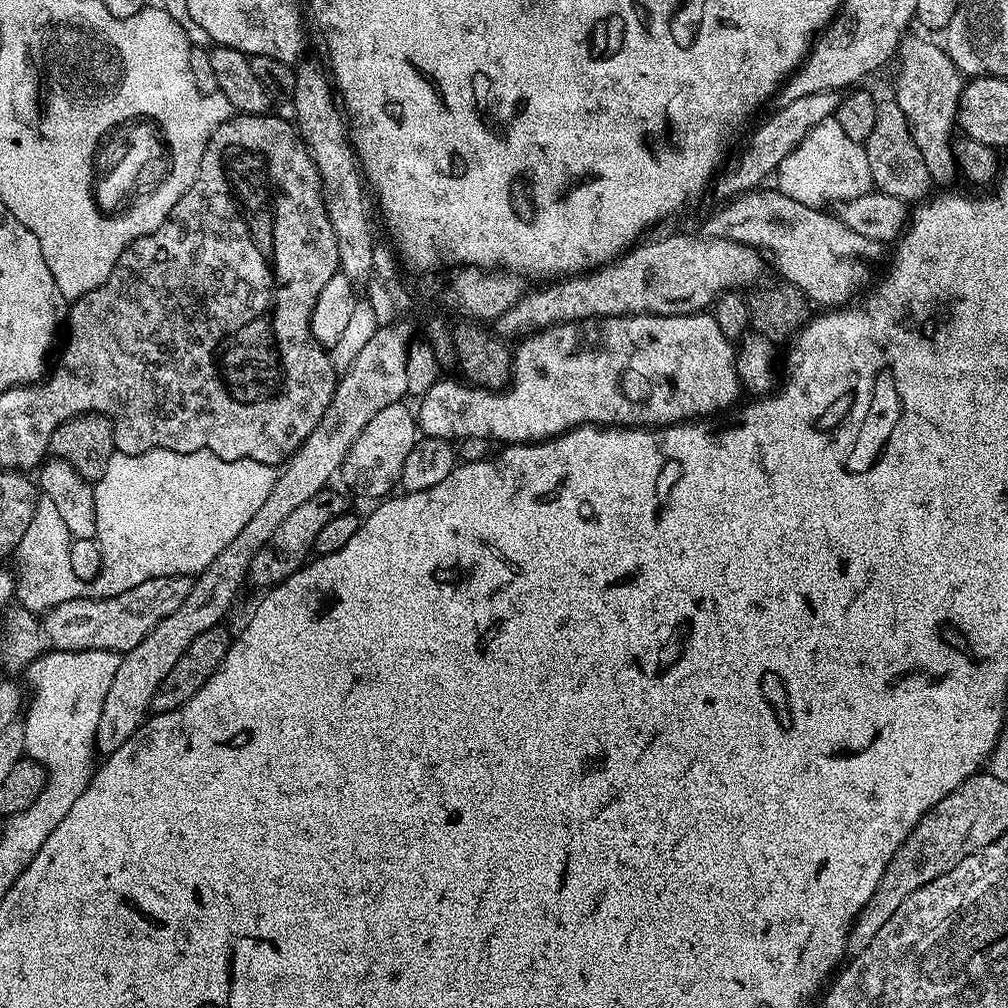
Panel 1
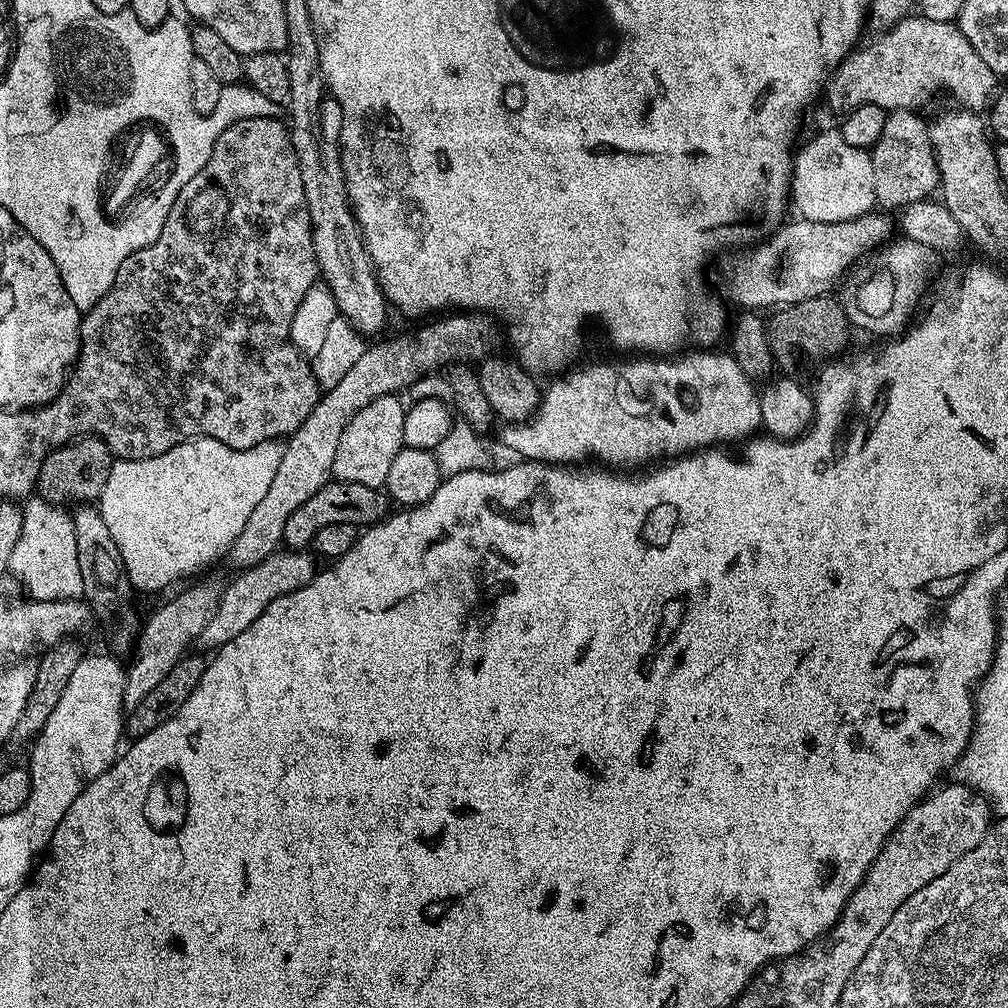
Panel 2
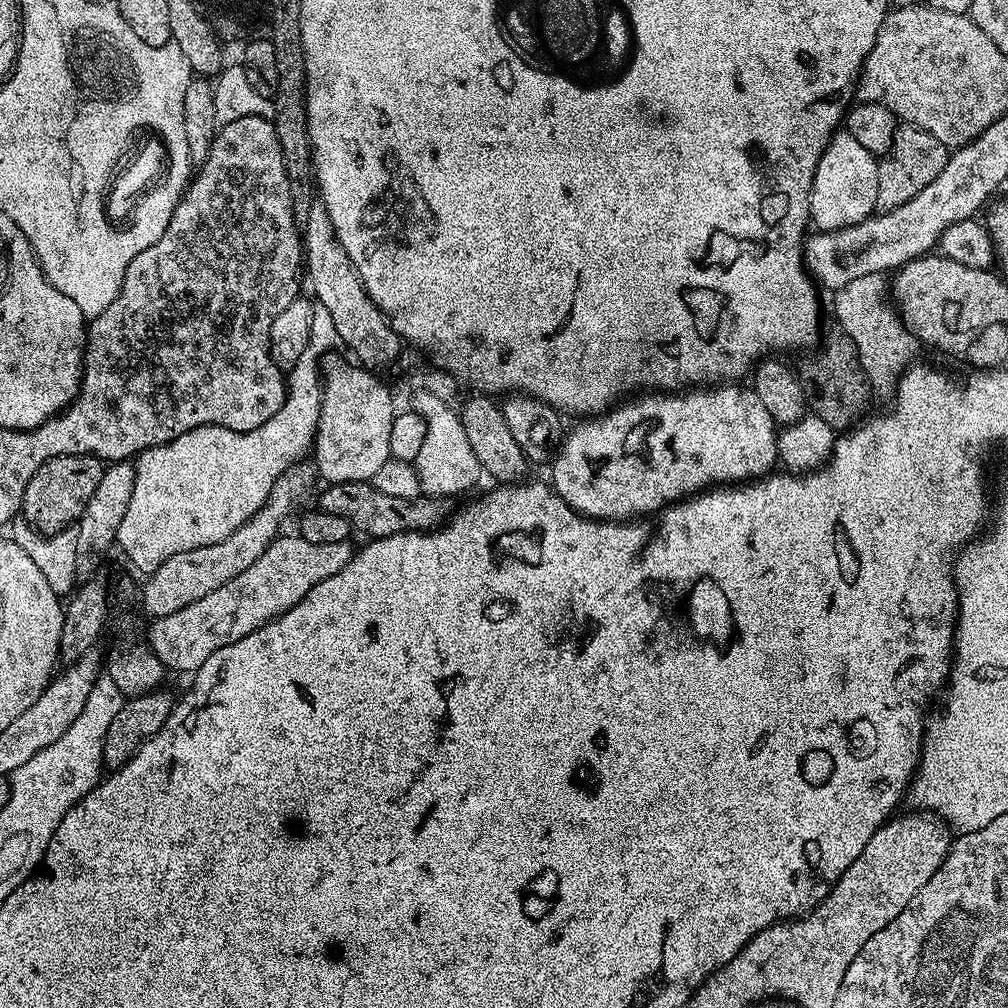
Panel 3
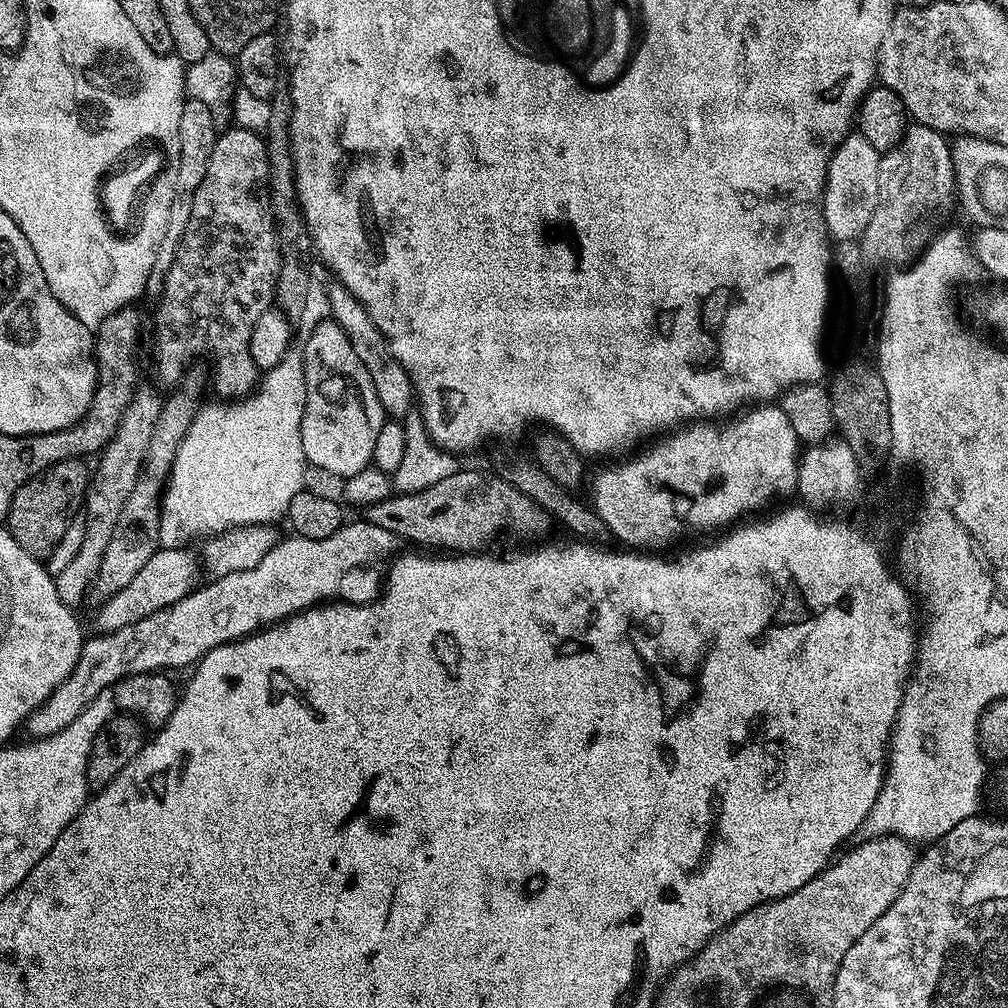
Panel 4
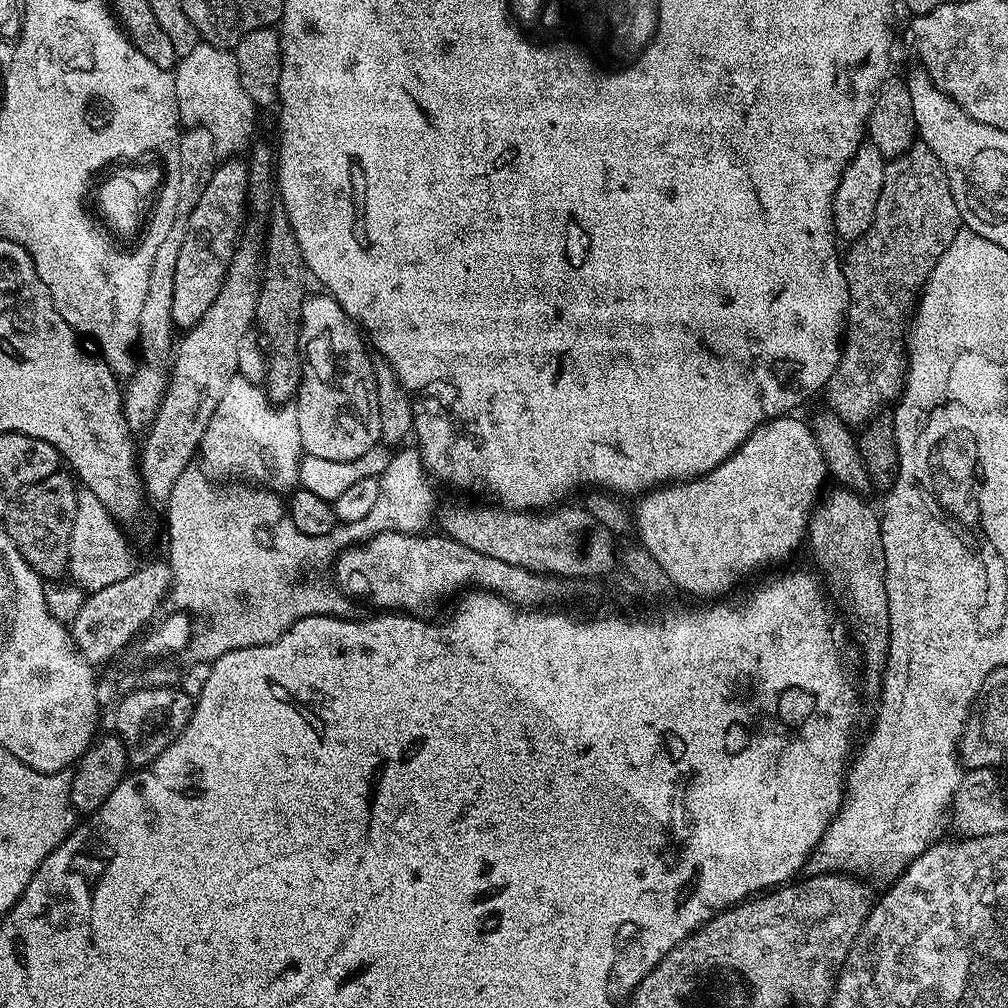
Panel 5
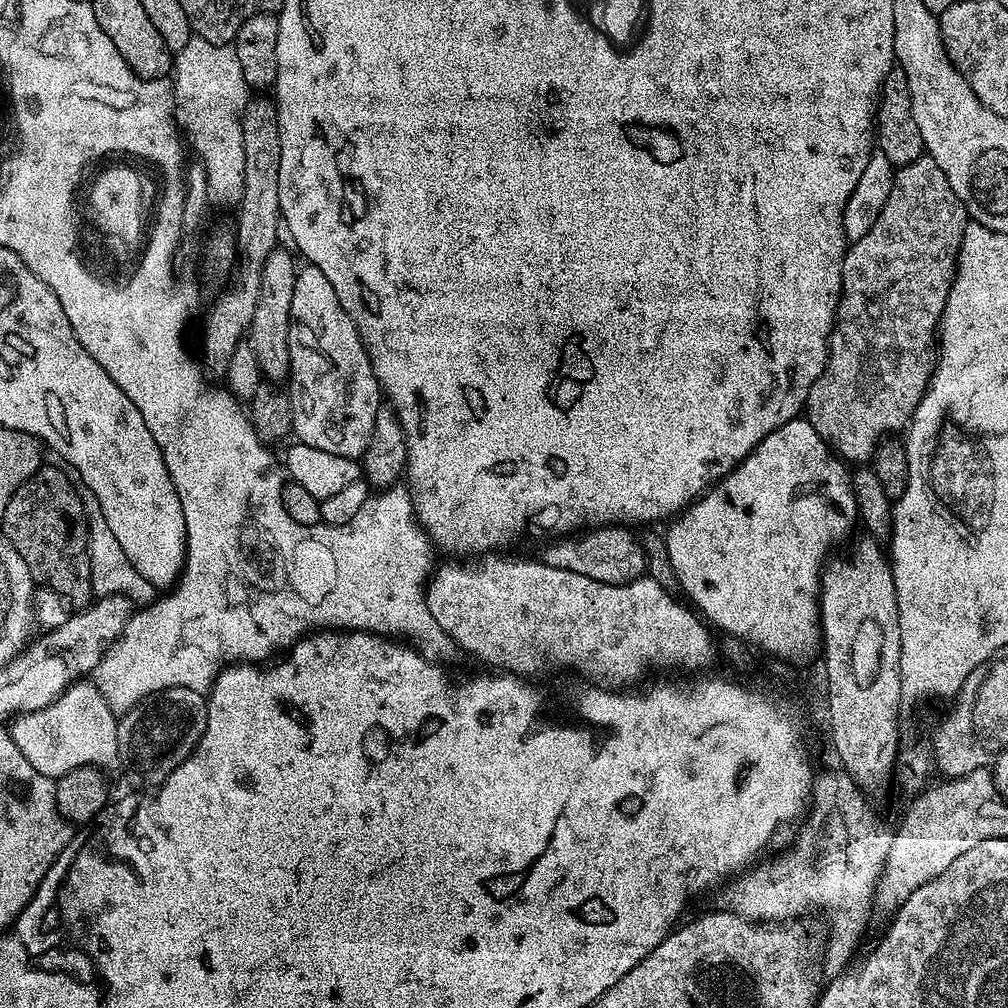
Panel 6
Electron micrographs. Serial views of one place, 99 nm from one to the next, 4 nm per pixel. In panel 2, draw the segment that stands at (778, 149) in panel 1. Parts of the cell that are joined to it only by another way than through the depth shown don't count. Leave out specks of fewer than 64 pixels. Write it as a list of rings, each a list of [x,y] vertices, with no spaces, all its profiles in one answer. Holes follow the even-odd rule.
[[[909,14],[875,39],[865,52],[853,51],[832,73],[822,93],[822,119],[846,117],[858,106],[867,104],[885,110],[920,110],[939,88],[952,92],[959,107],[980,110],[997,91],[997,77],[978,58],[955,23],[934,22],[919,14]]]

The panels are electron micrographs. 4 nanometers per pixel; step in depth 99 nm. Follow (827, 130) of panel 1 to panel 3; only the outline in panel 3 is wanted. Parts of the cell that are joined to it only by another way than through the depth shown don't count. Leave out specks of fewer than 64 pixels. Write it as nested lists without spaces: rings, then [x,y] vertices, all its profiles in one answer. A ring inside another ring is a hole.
[[[837,131],[826,146],[814,174],[808,211],[811,223],[821,232],[833,232],[867,220],[877,211],[879,169],[877,157],[872,156],[870,150],[859,145],[848,131]]]

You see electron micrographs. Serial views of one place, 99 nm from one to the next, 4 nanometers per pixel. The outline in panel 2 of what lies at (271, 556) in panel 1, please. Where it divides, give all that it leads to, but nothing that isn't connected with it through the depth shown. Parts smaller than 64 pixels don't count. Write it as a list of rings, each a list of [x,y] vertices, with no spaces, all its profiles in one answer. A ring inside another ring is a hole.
[[[335,478],[329,479],[328,483],[318,490],[311,498],[306,498],[294,514],[290,514],[286,522],[283,543],[292,550],[304,550],[315,541],[318,530],[322,526],[330,526],[334,522],[346,522],[357,526],[371,526],[380,523],[389,515],[390,500],[381,489],[362,486],[362,482],[346,482]]]

